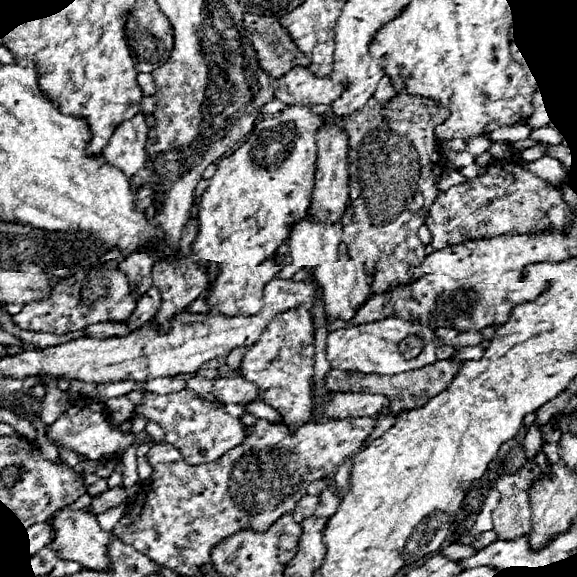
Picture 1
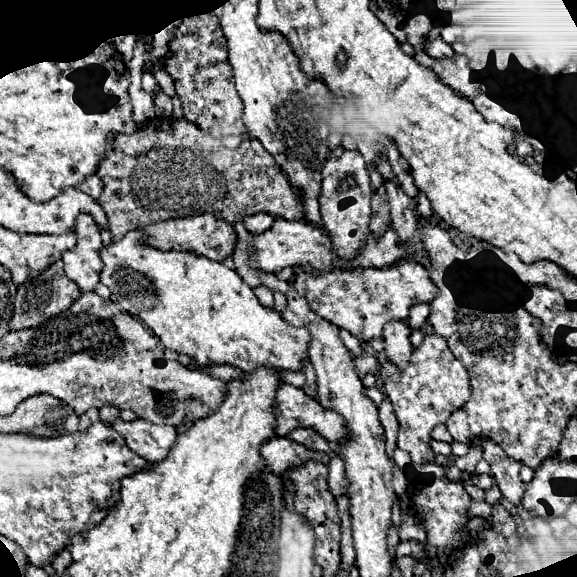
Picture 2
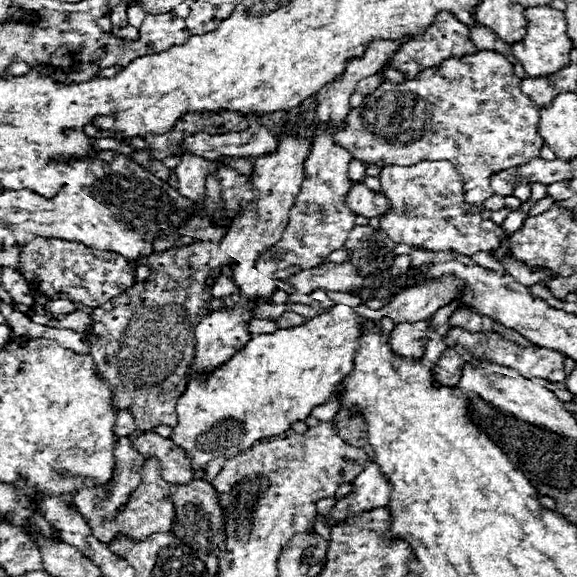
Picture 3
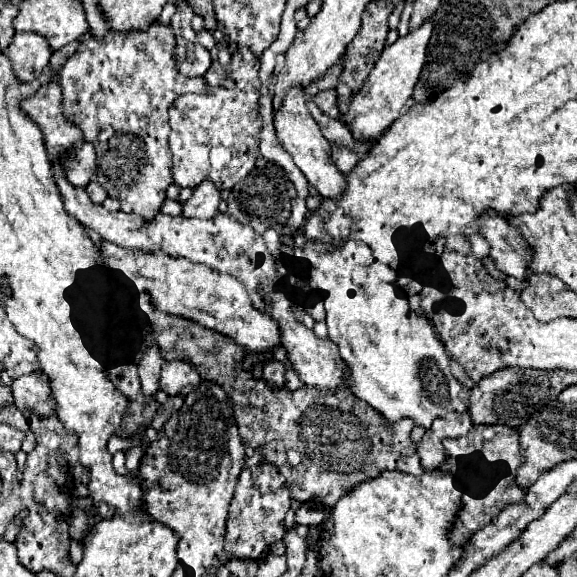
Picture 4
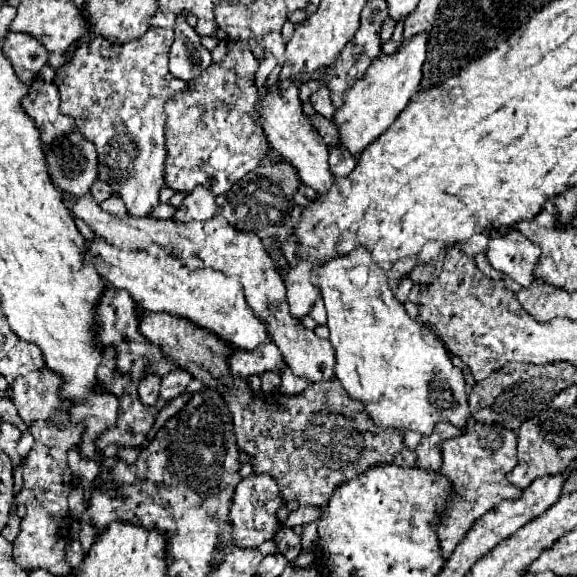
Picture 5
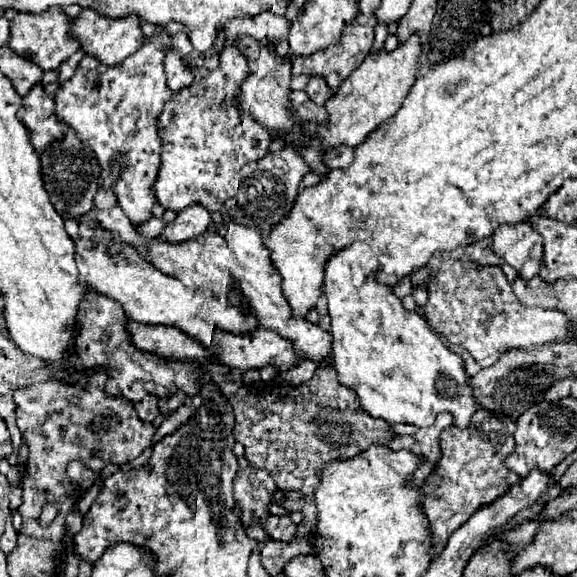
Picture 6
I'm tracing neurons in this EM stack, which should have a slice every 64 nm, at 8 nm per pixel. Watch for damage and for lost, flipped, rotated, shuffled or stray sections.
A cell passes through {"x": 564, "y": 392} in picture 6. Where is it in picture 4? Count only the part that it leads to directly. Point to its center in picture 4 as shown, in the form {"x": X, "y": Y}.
{"x": 571, "y": 395}

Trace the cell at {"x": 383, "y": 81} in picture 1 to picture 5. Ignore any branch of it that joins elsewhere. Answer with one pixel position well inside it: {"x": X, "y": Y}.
{"x": 408, "y": 458}

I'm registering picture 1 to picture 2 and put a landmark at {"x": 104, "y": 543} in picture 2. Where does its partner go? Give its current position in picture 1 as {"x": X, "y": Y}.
{"x": 26, "y": 97}

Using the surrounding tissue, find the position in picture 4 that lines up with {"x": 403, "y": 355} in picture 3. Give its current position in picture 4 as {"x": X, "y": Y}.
{"x": 352, "y": 188}

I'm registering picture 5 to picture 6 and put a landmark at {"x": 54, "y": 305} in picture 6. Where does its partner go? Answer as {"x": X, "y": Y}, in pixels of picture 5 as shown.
{"x": 55, "y": 293}

